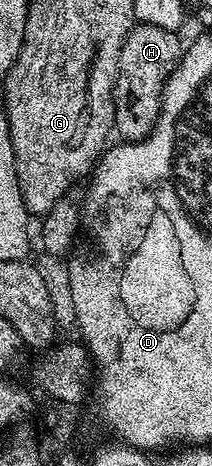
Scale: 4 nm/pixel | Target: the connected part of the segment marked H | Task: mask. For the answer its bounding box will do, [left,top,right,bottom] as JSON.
[113,23,183,144]

